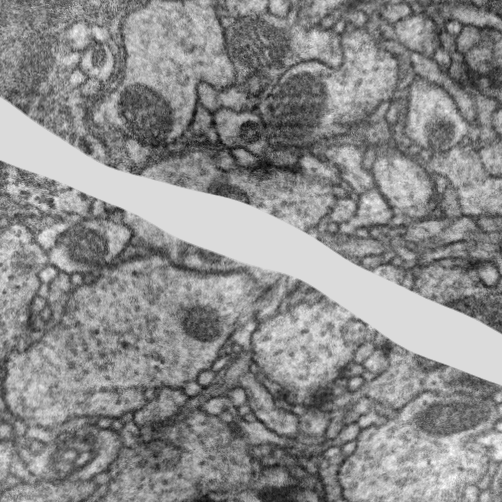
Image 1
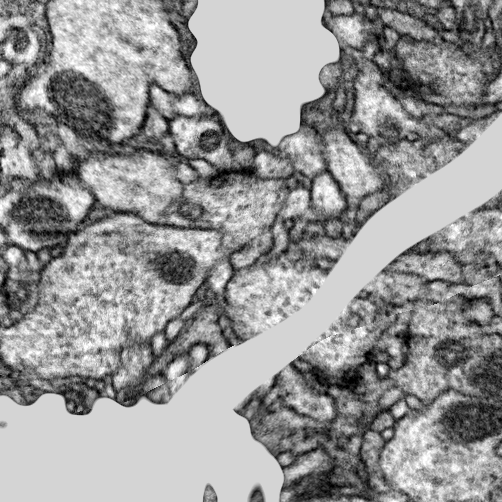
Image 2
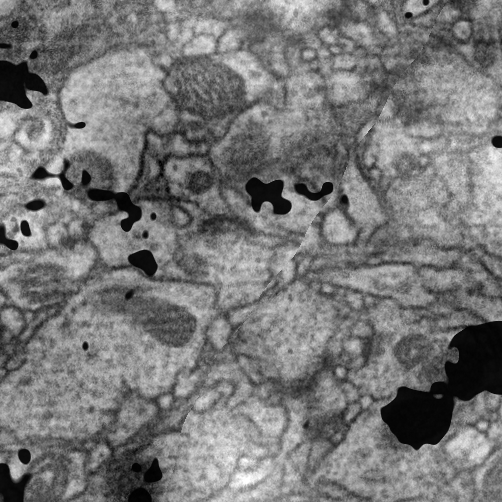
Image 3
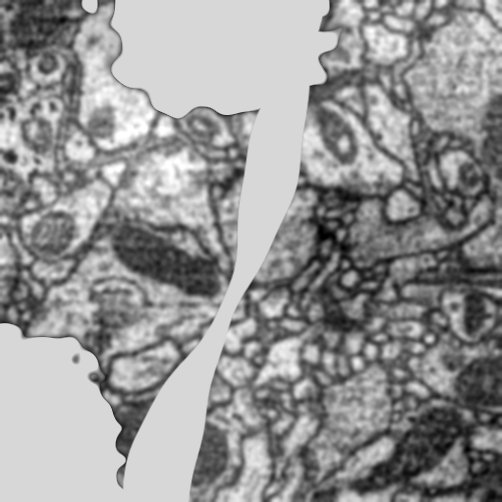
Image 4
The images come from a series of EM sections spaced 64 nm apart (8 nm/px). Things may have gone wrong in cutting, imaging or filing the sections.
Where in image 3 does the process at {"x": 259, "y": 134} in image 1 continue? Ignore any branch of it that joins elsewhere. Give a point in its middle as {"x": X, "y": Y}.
{"x": 192, "y": 177}

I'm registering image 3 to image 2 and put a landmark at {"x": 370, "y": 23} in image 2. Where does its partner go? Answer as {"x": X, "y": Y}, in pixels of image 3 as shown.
{"x": 373, "y": 73}

